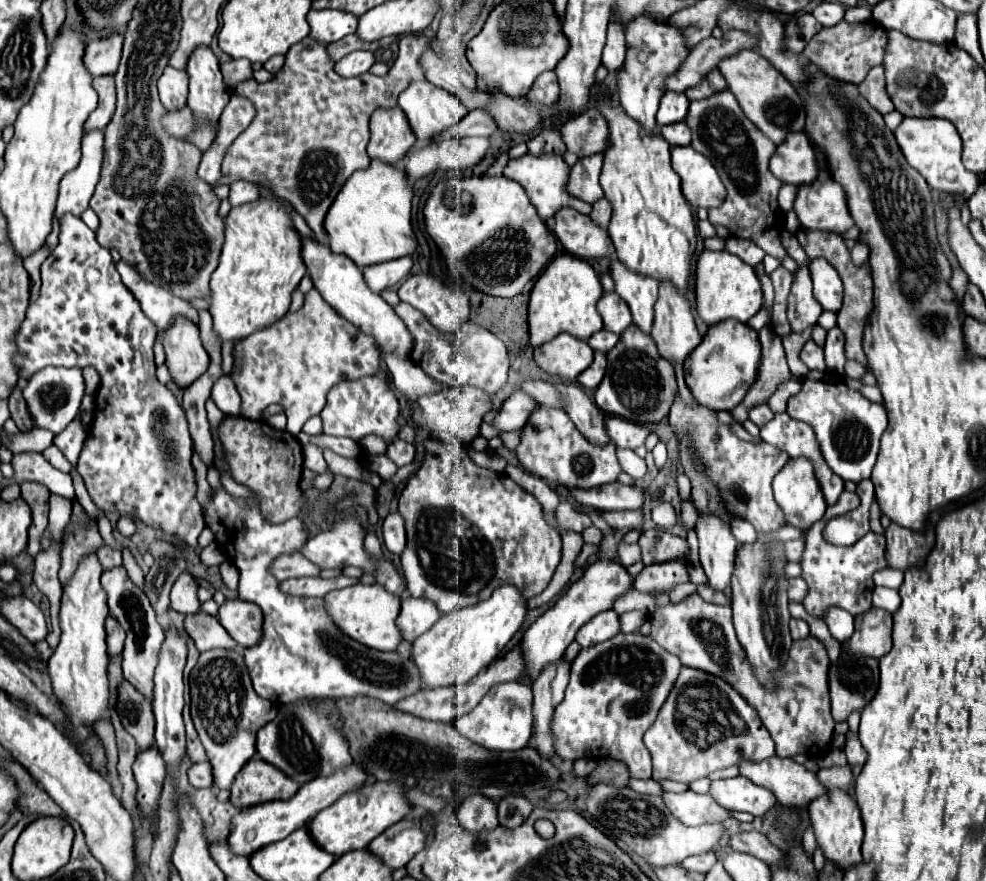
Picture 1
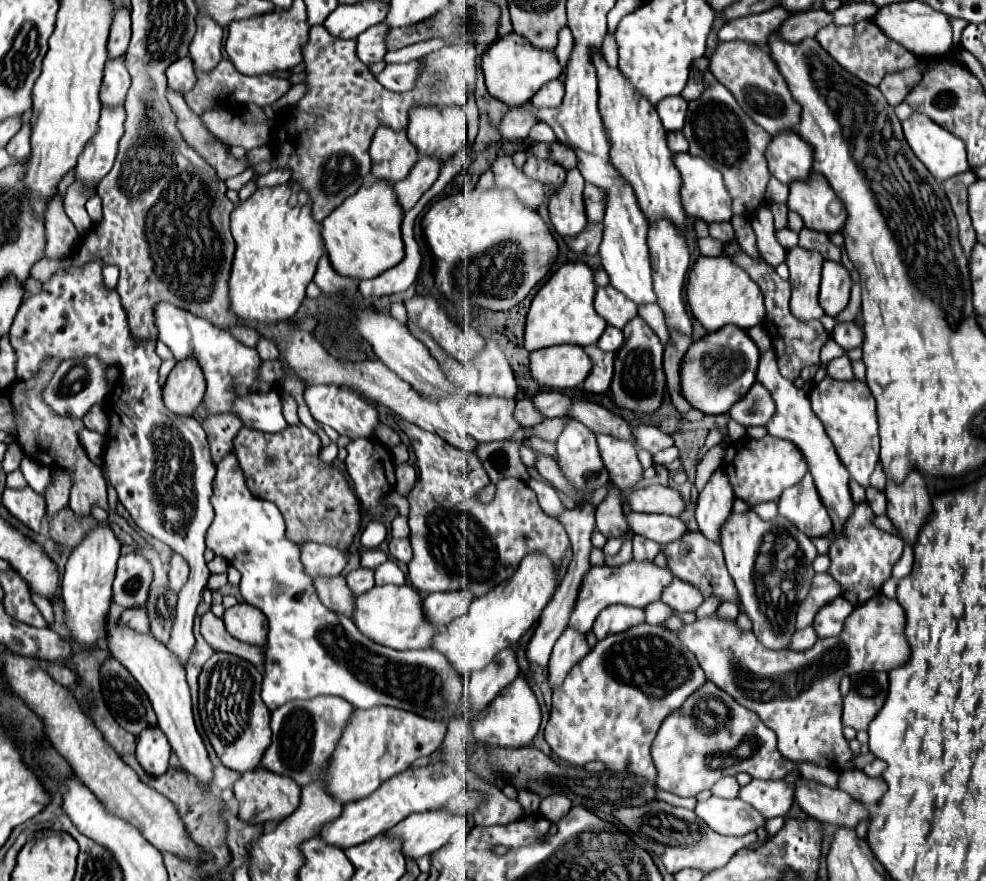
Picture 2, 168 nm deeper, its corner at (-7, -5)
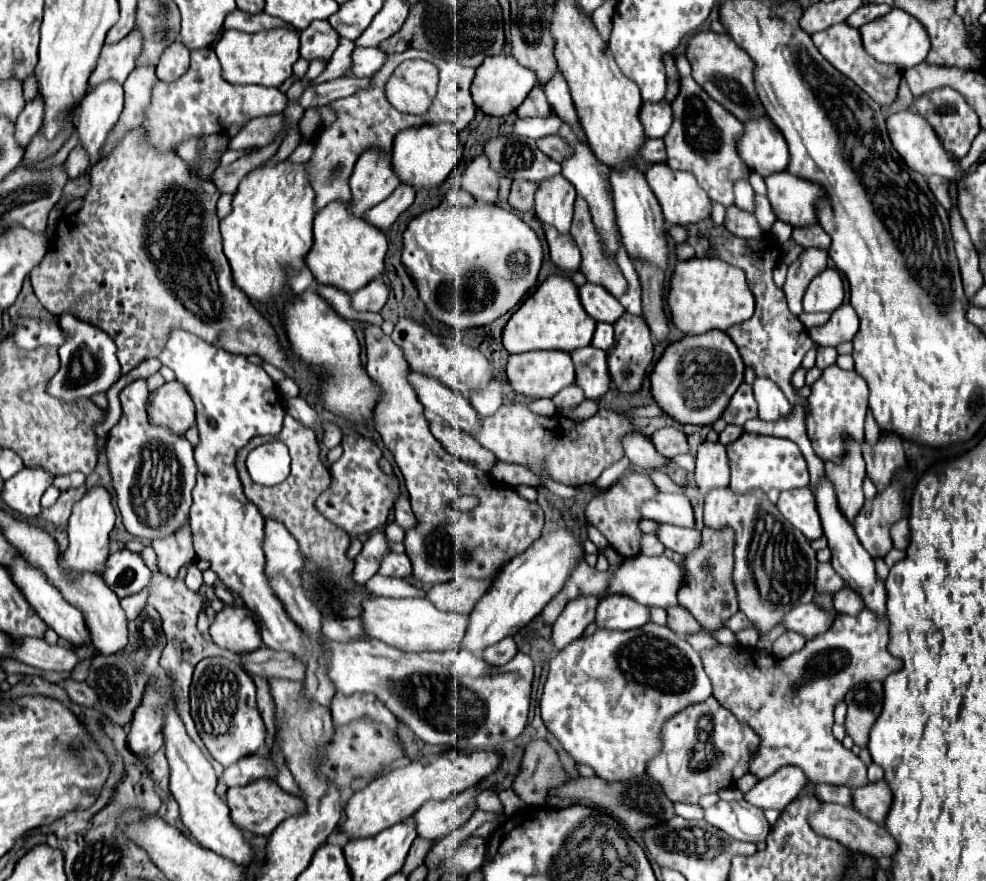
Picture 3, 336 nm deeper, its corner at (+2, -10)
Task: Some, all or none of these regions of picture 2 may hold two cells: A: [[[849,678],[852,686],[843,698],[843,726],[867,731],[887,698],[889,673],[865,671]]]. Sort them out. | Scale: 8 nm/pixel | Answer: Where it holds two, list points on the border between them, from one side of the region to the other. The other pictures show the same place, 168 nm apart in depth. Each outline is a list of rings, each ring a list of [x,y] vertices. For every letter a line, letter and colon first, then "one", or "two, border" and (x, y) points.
A: one

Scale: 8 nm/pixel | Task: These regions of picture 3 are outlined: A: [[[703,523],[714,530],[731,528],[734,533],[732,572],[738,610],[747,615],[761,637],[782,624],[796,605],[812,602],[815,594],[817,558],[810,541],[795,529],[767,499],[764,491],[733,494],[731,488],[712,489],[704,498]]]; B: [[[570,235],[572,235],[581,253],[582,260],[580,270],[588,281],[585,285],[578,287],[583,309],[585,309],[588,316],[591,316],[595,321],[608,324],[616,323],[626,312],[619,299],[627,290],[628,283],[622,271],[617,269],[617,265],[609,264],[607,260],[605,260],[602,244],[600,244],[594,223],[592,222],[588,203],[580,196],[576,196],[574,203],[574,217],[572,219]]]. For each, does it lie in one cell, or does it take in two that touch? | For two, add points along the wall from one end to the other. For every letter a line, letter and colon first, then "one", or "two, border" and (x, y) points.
A: one
B: two, border (588, 282), (599, 284), (618, 300)

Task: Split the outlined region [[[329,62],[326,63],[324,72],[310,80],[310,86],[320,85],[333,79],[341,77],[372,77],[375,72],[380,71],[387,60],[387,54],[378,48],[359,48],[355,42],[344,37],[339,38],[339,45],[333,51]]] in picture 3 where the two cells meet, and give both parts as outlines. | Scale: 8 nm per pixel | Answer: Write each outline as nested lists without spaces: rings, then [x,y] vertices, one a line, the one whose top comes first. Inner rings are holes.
[[[340,37],[339,45],[333,51],[334,53],[329,62],[326,63],[324,72],[319,77],[310,80],[310,86],[345,77],[352,68],[352,52],[355,48],[354,41]]]
[[[356,47],[352,52],[353,64],[348,76],[372,77],[375,72],[380,71],[387,60],[387,54],[378,48]]]

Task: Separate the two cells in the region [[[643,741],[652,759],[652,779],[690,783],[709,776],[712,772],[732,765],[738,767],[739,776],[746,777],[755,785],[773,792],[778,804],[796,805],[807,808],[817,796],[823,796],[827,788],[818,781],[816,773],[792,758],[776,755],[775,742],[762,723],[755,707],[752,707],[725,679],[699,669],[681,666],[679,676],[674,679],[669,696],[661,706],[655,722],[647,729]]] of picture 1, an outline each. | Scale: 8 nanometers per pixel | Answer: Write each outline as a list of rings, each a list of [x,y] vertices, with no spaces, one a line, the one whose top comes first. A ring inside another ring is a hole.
[[[681,666],[669,696],[643,741],[652,759],[652,779],[690,783],[742,760],[758,762],[776,754],[775,742],[752,707],[725,679]]]
[[[776,754],[770,759],[754,762],[752,760],[742,759],[738,764],[739,776],[746,777],[755,785],[759,785],[773,792],[778,804],[796,805],[800,808],[807,808],[809,803],[817,796],[823,796],[827,788],[818,781],[816,773],[805,769],[804,765],[797,763],[792,758],[778,757]]]

